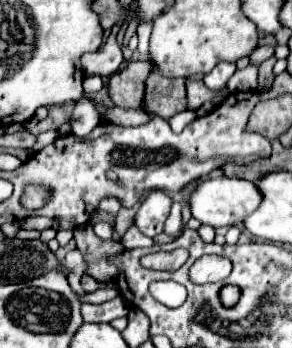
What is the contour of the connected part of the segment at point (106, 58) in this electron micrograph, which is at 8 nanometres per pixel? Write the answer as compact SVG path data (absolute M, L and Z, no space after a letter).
M118 22L110 33L110 38L106 40L106 44L94 52L94 54L84 54L82 56L82 70L86 76L112 76L116 70L120 70L122 66L122 50L118 46L116 39L117 33L124 22Z

